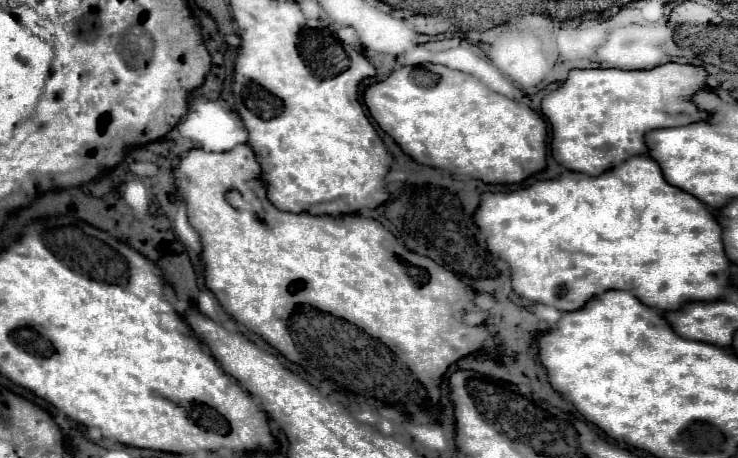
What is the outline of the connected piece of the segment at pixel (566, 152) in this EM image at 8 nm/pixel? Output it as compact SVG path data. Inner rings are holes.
M666 63L648 71L572 69L566 81L542 99L542 113L552 125L552 157L570 171L598 175L598 171L606 171L606 167L614 167L614 163L622 163L622 159L628 159L630 155L646 153L646 143L642 143L646 131L686 125L702 115L702 111L690 103L690 95L694 95L698 87L708 87L706 79L708 73L702 67L678 63Z

